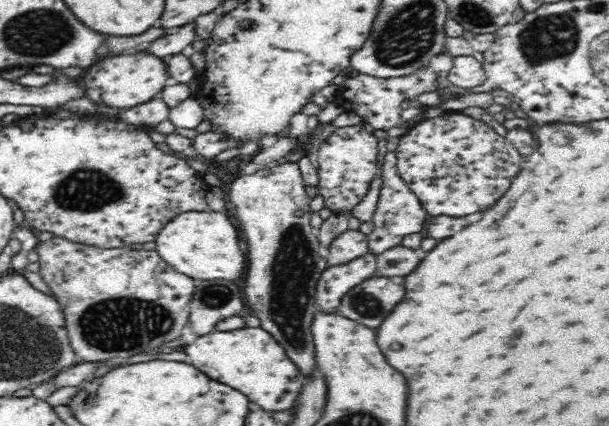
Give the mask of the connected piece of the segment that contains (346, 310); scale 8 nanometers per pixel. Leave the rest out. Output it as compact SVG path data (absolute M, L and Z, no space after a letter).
M375 274L347 290L337 311L369 328L377 328L387 312L403 300L403 292L401 284L393 284L389 277Z

